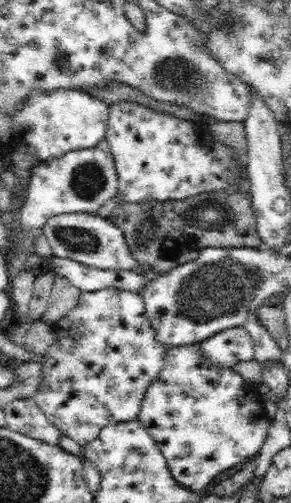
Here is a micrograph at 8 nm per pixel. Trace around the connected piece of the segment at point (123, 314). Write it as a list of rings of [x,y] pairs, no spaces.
[[[114,287],[103,288],[96,292],[81,291],[76,306],[72,307],[72,310],[55,323],[53,327],[56,333],[56,342],[52,344],[45,355],[46,361],[42,363],[42,377],[44,378],[42,378],[40,390],[38,390],[38,393],[34,397],[36,405],[46,415],[48,423],[54,424],[62,435],[70,437],[82,447],[84,444],[88,444],[88,442],[92,442],[98,438],[105,427],[135,420],[138,417],[148,388],[160,376],[160,372],[164,368],[164,361],[166,360],[166,356],[168,356],[167,352],[169,350],[157,339],[155,330],[151,327],[151,320],[148,318],[141,293],[120,290]]]

